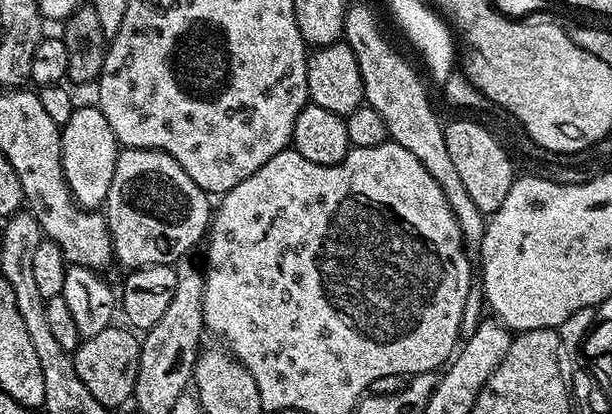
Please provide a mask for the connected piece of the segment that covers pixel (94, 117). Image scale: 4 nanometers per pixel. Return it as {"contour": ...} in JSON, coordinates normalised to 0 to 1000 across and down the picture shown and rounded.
{"contour":[[[124,254],[119,280],[98,312],[100,406],[109,452],[123,490],[137,507],[160,510],[178,473],[178,444],[185,444],[185,415],[191,406],[191,377],[198,360],[178,290],[162,268],[160,254]]]}

